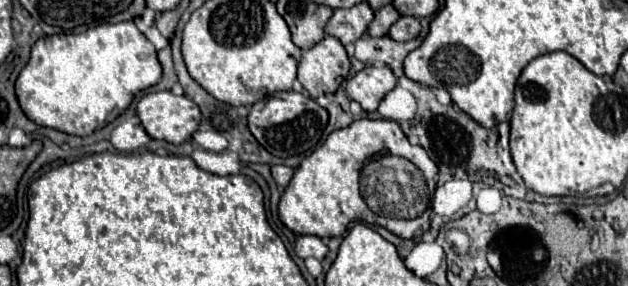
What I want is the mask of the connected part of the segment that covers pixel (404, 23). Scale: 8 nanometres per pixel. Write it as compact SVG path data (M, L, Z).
M401 17L393 27L389 29L389 37L395 41L411 41L421 33L421 25L417 17Z

